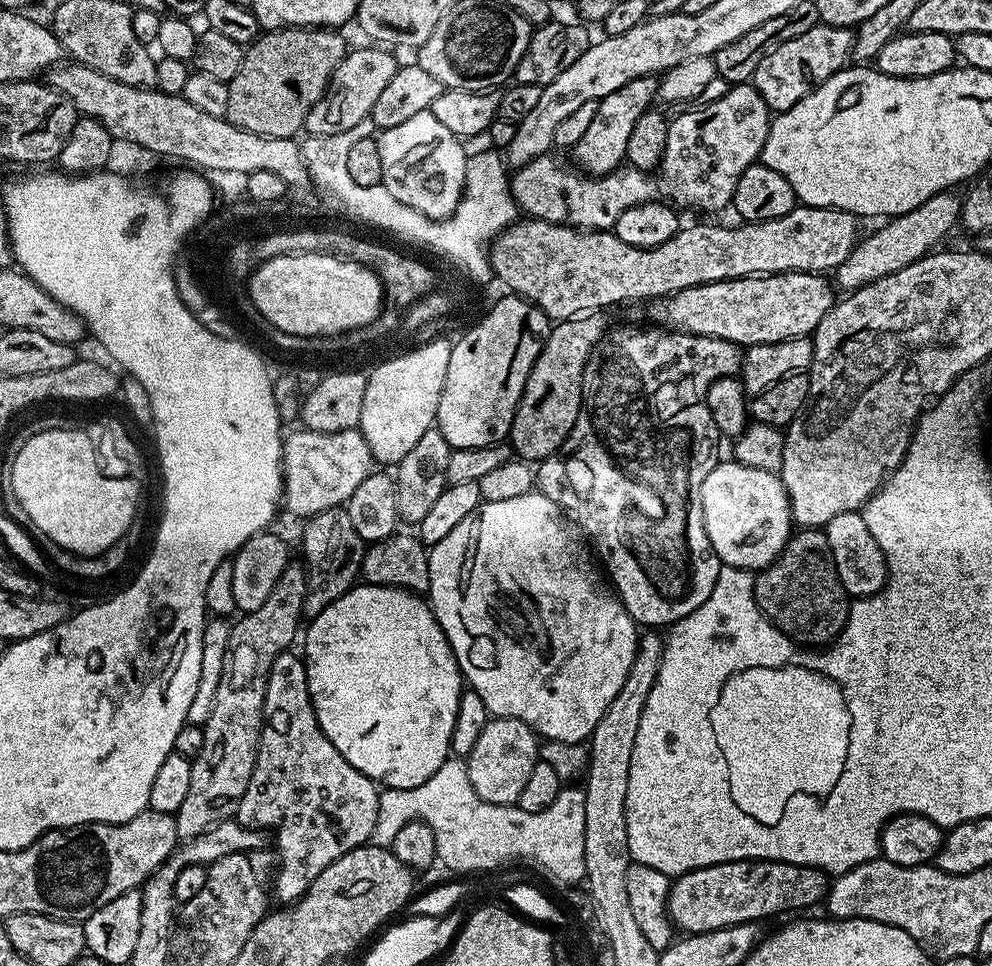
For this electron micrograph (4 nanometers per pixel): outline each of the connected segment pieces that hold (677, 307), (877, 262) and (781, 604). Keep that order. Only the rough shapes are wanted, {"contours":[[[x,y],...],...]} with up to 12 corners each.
{"contours":[[[818,272],[743,276],[649,305],[657,325],[751,346],[811,337]],[[949,190],[893,216],[834,270],[845,293],[929,255],[960,224]],[[821,529],[755,573],[756,604],[797,644],[827,646],[850,597]]]}

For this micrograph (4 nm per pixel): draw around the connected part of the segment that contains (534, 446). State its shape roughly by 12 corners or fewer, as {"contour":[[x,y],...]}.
{"contour":[[603,311],[549,331],[514,414],[519,459],[553,456],[580,413]]}

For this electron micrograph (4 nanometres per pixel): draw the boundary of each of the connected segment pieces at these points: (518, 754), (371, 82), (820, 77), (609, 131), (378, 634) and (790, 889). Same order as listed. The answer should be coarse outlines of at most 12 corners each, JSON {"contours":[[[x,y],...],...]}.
{"contours":[[[489,719],[466,758],[488,806],[515,805],[541,755],[526,722]],[[356,48],[310,106],[303,131],[343,134],[372,115],[398,61]],[[819,23],[770,50],[754,86],[790,110],[846,67],[851,28]],[[656,76],[634,78],[596,105],[575,163],[607,176],[625,163],[634,122],[657,96]],[[423,595],[307,621],[318,726],[384,788],[450,756],[462,677]],[[722,862],[672,880],[684,934],[814,907],[829,873]]]}

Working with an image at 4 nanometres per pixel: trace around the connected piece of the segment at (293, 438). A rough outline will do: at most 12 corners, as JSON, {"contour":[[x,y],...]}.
{"contour":[[359,428],[283,437],[282,504],[347,505],[374,471]]}

